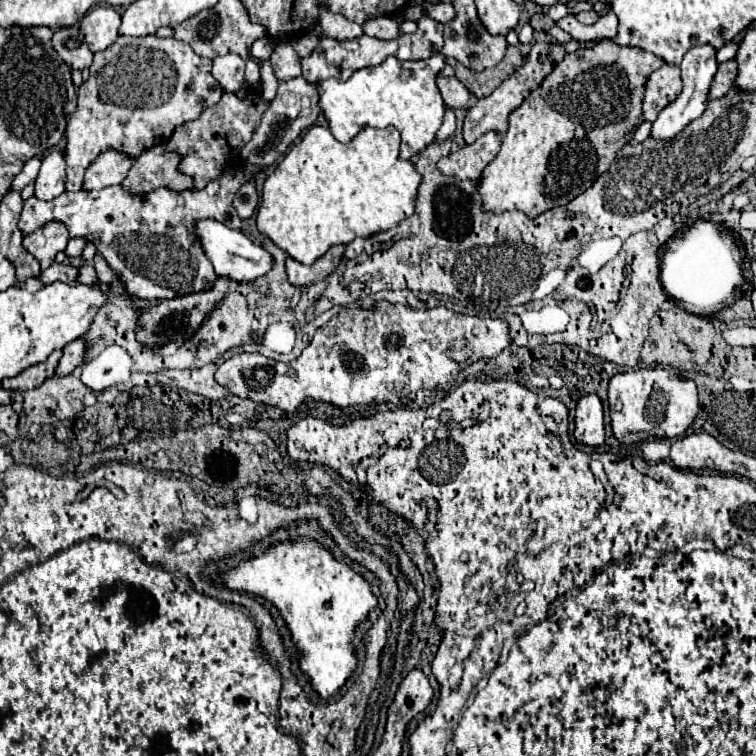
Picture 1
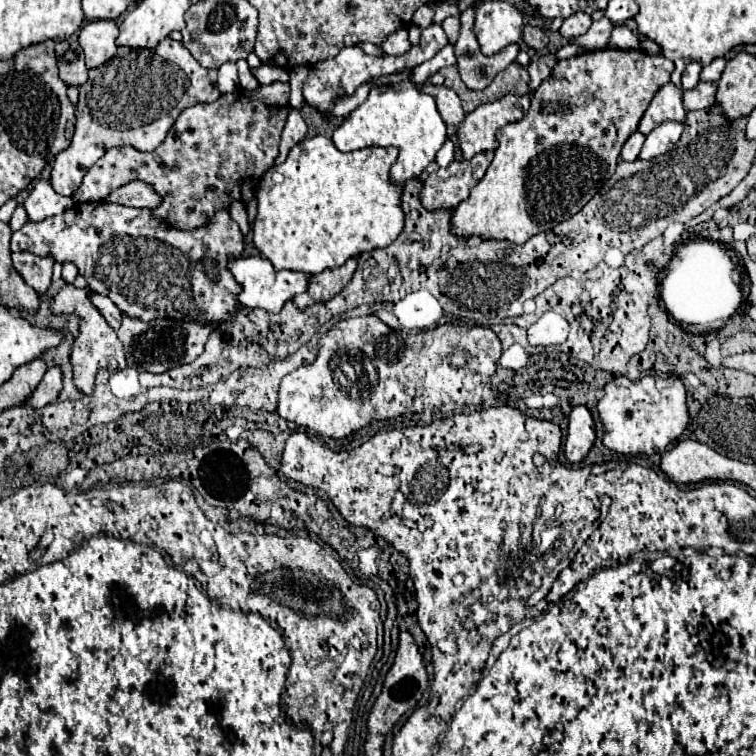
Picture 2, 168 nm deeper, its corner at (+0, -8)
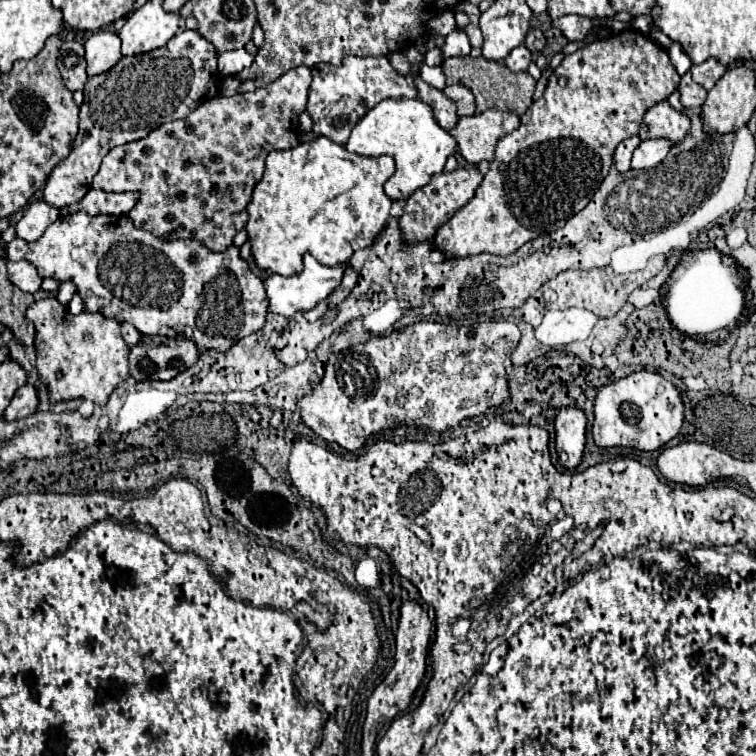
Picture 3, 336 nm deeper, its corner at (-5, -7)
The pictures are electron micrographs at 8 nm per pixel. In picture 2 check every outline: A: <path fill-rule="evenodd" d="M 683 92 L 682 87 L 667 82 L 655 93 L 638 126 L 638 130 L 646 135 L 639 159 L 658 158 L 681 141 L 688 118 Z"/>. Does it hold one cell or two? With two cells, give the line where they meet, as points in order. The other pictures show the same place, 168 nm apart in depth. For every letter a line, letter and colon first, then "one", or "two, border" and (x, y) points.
A: two, border (685, 122), (665, 120), (657, 124), (646, 135)

